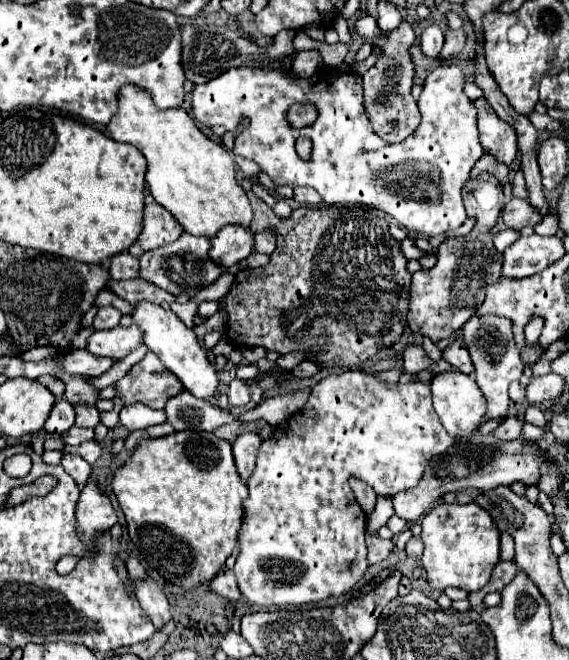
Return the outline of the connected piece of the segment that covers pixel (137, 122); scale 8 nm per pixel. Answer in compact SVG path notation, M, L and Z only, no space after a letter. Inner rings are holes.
M126 85L120 89L118 99L120 109L110 121L108 131L112 139L130 143L142 151L148 161L146 183L152 197L174 215L184 231L212 239L226 225L250 227L250 199L236 181L236 163L228 149L202 135L182 107L166 111L156 109L148 91Z

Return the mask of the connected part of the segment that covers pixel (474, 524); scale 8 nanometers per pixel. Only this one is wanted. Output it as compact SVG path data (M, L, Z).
M476 503L466 505L438 505L426 517L422 517L422 541L424 555L422 565L432 589L444 591L446 587L458 587L466 593L482 589L500 561L500 531L482 507Z

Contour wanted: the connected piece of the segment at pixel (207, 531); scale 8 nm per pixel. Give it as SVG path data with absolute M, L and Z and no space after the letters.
M178 431L166 437L140 441L128 461L116 469L112 491L126 515L128 533L136 549L168 583L182 589L208 583L232 555L242 521L240 503L248 497L246 483L242 483L236 471L230 443L206 431Z

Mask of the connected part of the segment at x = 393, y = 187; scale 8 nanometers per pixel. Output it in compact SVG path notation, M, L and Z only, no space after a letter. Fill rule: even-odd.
M444 65L434 69L424 81L424 89L422 89L422 95L418 99L418 107L420 107L420 113L422 113L422 123L418 125L418 129L401 143L388 143L382 139L378 139L378 135L372 131L370 125L366 125L366 117L362 115L364 109L362 109L362 77L356 75L354 71L338 71L338 69L328 69L328 67L320 67L312 77L298 77L286 69L270 69L270 67L236 67L236 69L230 69L226 73L222 73L220 77L204 83L204 85L196 85L194 91L192 91L192 115L194 119L200 123L200 125L224 125L226 129L236 129L238 123L240 123L240 117L248 117L250 119L250 125L236 137L236 145L234 145L234 155L240 155L240 157L246 157L246 159L252 159L260 165L262 173L266 173L276 185L290 185L290 187L298 187L298 185L304 185L304 187L314 187L326 205L366 205L366 207L374 207L378 211L384 211L388 215L392 215L398 223L402 223L402 227L406 227L408 231L414 231L418 233L420 237L434 237L434 235L444 235L448 231L454 231L458 229L464 221L466 221L466 211L464 211L464 203L462 203L462 185L470 173L470 169L474 167L474 163L484 155L484 149L478 141L478 127L476 127L476 107L474 103L466 97L464 93L464 85L466 85L466 79L464 79L464 71L458 67L458 65ZM295 103L314 103L320 111L320 117L316 119L316 123L312 127L306 127L306 129L294 129L290 127L290 121L286 119L286 111L290 109L290 105ZM298 137L308 137L312 141L312 155L310 159L300 159L296 155L296 149L294 149L294 143ZM384 169L392 169L390 171L390 179L382 179L382 171Z

